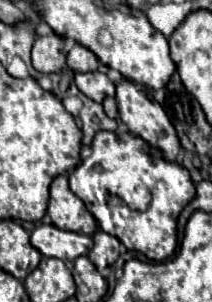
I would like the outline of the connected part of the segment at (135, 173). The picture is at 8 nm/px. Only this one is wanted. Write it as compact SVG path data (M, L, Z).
M125 130L97 132L91 150L91 156L69 174L69 186L95 216L99 228L151 261L172 257L177 248L177 218L195 198L189 170L165 160L161 150Z

